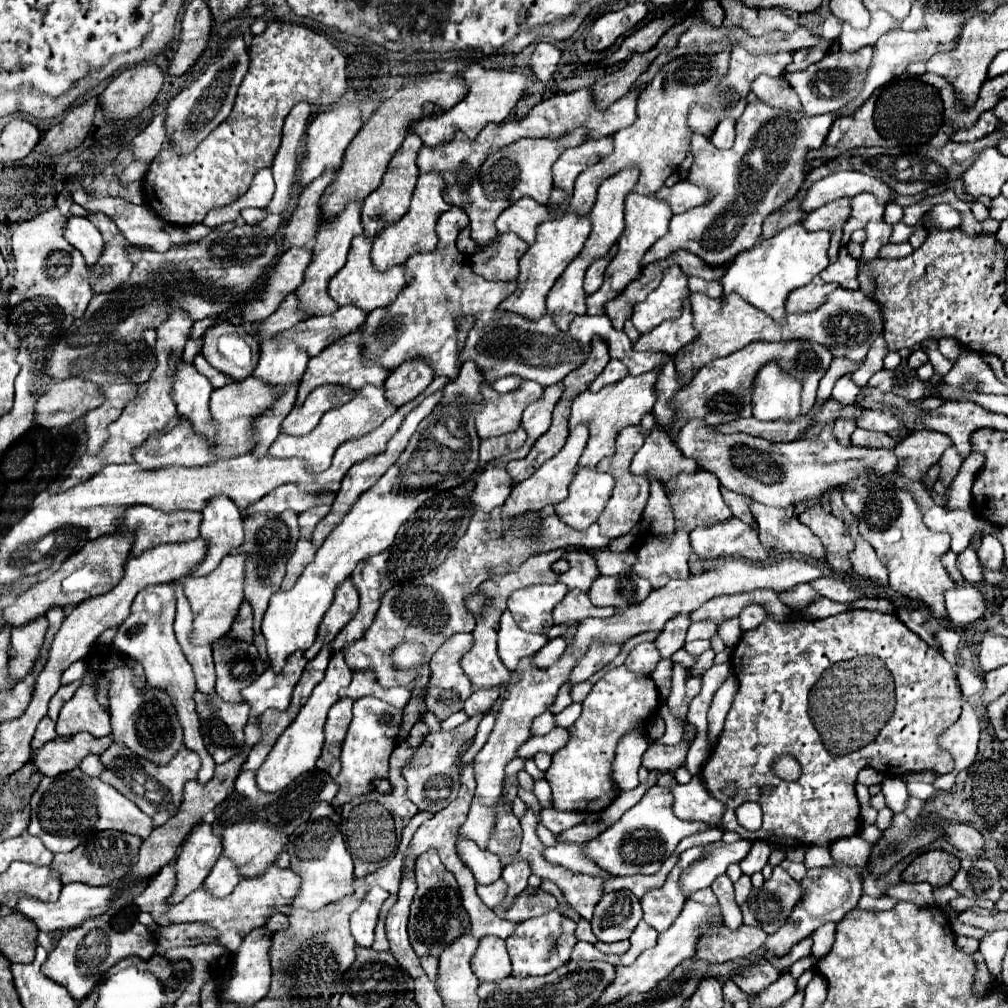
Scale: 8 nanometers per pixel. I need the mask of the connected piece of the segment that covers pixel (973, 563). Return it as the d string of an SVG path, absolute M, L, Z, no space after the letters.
M973 542L961 554L957 554L957 568L969 584L983 584L983 570L979 568Z

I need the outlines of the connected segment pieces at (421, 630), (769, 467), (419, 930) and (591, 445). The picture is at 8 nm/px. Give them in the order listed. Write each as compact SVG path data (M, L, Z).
M545 506L539 512L529 512L513 520L513 528L503 536L501 512L493 510L489 514L475 512L471 524L463 538L455 544L445 562L425 574L417 584L397 584L389 588L381 600L381 608L367 630L367 634L355 644L345 646L345 662L351 670L373 670L377 682L385 688L407 686L411 674L407 670L395 670L391 662L391 650L403 642L419 642L427 650L427 660L441 648L441 644L457 632L473 632L475 618L465 606L467 594L475 594L479 584L491 576L515 572L529 556L551 552L557 548L587 548L601 550L609 546L609 538L601 536L599 526L591 524L587 530L571 530L563 524L553 506Z
M699 420L687 422L675 442L685 456L695 458L701 470L707 470L719 478L719 482L761 502L765 506L787 508L789 504L799 504L803 500L817 498L835 482L835 486L847 484L851 478L859 478L867 472L889 474L897 468L897 458L893 450L885 448L857 448L841 446L833 438L833 424L825 426L817 440L799 442L771 442L749 434L717 434L711 426Z
M429 850L417 858L415 880L417 880L417 894L413 898L411 916L409 916L411 946L417 952L417 956L427 956L427 954L439 956L445 946L449 946L455 938L459 938L459 930L463 922L459 886L455 876L443 866L435 850Z
M651 370L641 376L627 376L627 378L619 380L617 384L601 388L599 392L585 390L583 394L579 394L575 398L573 408L571 408L569 426L577 426L579 422L587 422L587 428L589 428L589 440L587 440L585 452L579 460L579 466L595 468L599 464L599 460L615 454L615 438L617 438L619 430L623 430L623 426L637 426L641 422L643 414L653 410L655 378L657 378L657 370Z

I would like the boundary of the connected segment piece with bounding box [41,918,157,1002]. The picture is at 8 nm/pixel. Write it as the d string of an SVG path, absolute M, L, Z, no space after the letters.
M91 918L61 936L61 940L53 948L53 952L49 954L49 958L45 960L41 970L47 978L65 986L71 992L71 996L79 1002L103 980L105 972L113 964L117 964L119 960L133 956L133 954L139 958L151 958L151 954L155 950L157 950L157 940L143 924L135 922L129 930L117 932L103 918Z

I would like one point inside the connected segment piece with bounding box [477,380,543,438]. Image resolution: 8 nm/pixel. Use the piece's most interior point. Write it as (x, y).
(501, 413)

